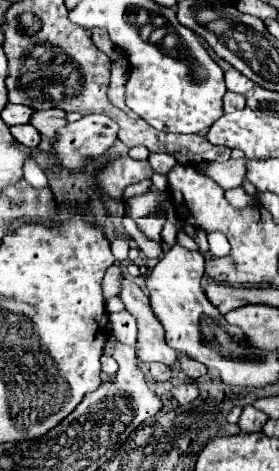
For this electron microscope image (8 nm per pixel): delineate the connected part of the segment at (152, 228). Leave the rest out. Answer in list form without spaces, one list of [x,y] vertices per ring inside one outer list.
[[[148,215],[148,217],[140,217],[136,219],[136,225],[142,233],[146,233],[146,237],[150,237],[152,241],[160,243],[162,245],[162,237],[160,237],[160,231],[164,227],[166,219],[162,215]]]

